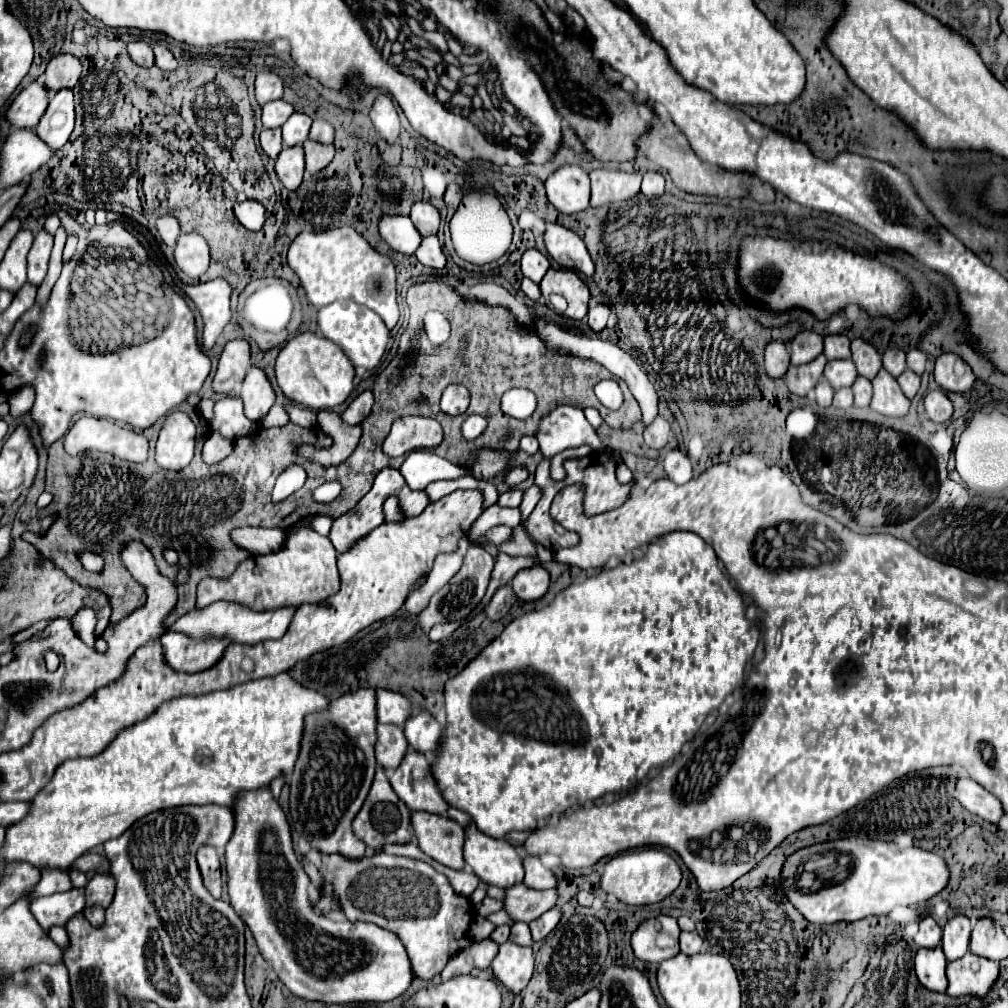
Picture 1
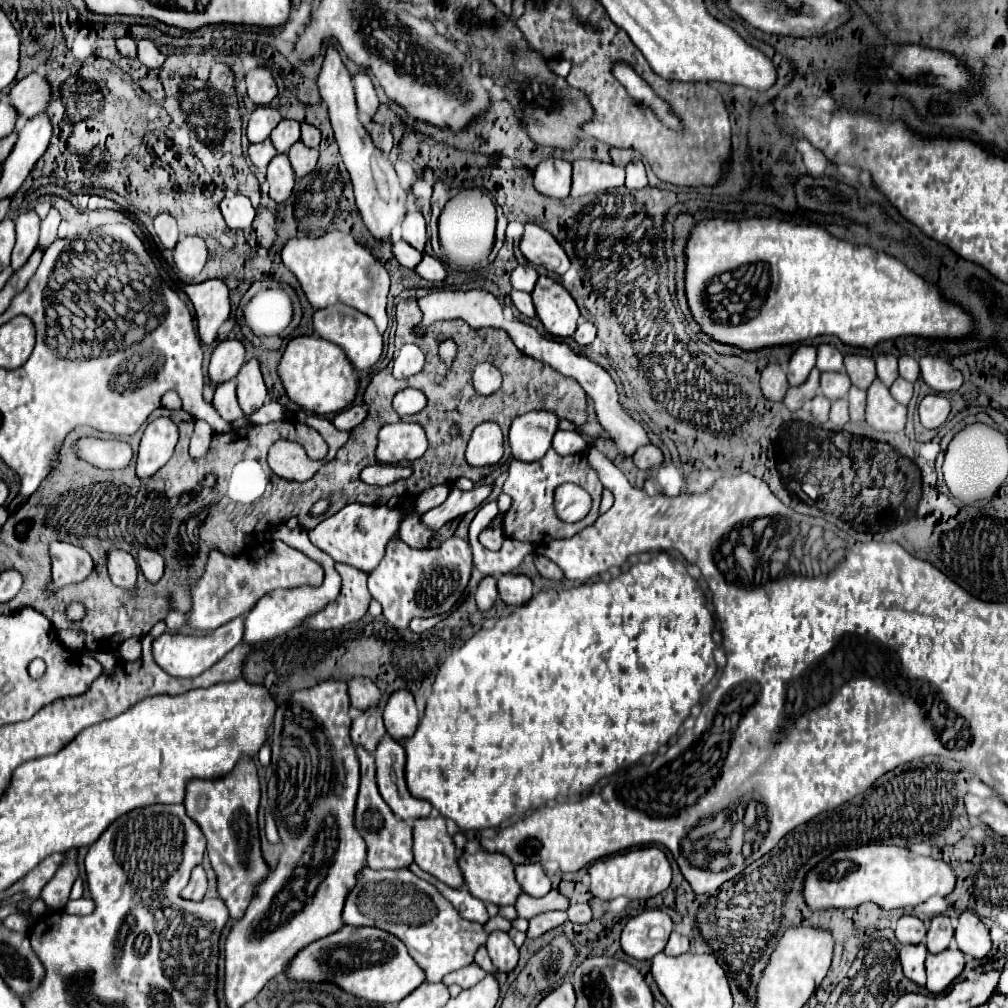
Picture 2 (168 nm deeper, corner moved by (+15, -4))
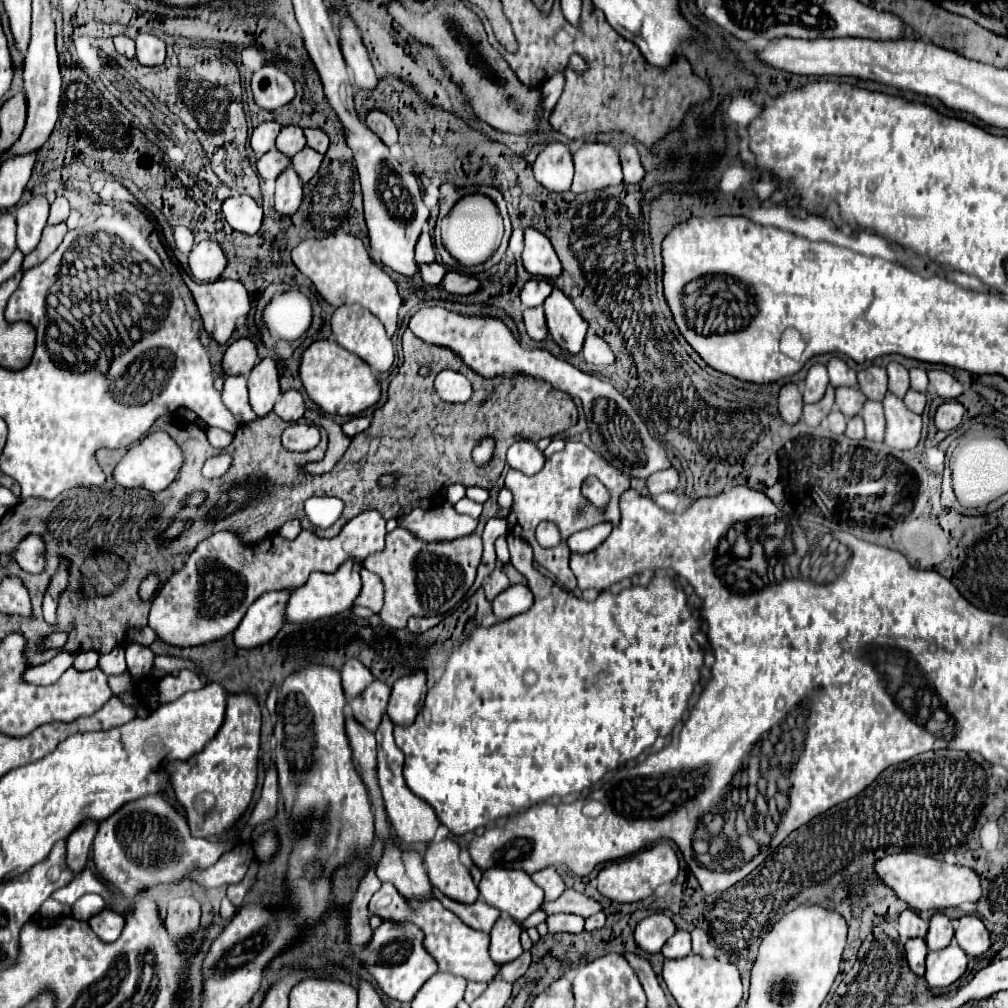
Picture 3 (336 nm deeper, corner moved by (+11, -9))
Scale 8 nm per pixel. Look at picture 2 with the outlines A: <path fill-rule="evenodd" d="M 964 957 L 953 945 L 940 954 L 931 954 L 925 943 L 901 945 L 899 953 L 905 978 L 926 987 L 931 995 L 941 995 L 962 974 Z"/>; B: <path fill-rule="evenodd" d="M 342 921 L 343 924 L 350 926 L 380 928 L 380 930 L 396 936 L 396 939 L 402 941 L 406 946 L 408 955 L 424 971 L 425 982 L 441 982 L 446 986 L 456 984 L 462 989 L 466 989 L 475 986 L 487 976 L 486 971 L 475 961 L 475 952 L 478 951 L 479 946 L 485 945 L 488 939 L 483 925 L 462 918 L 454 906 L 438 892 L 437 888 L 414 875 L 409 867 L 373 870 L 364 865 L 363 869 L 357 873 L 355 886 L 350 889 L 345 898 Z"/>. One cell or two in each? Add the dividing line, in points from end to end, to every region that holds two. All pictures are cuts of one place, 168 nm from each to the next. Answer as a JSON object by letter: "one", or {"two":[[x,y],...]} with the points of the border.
{"A":{"two":[[928,952],[924,961],[925,986]]},"B":{"two":[[474,961],[472,960],[464,967],[450,971],[441,981]]}}

